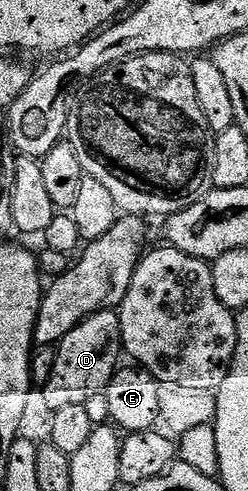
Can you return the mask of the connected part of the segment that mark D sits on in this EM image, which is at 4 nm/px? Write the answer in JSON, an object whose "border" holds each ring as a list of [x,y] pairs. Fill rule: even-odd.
{"border":[[[102,310],[86,318],[68,336],[64,336],[54,351],[52,376],[40,393],[51,412],[69,408],[71,404],[85,406],[92,396],[106,393],[106,385],[112,380],[114,371],[119,369],[118,354],[123,353],[120,320],[114,310]]]}

